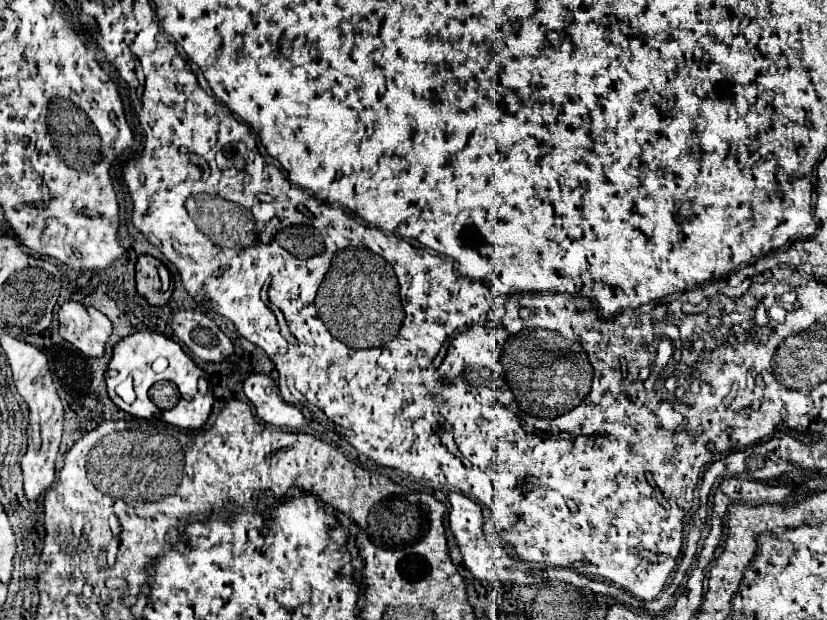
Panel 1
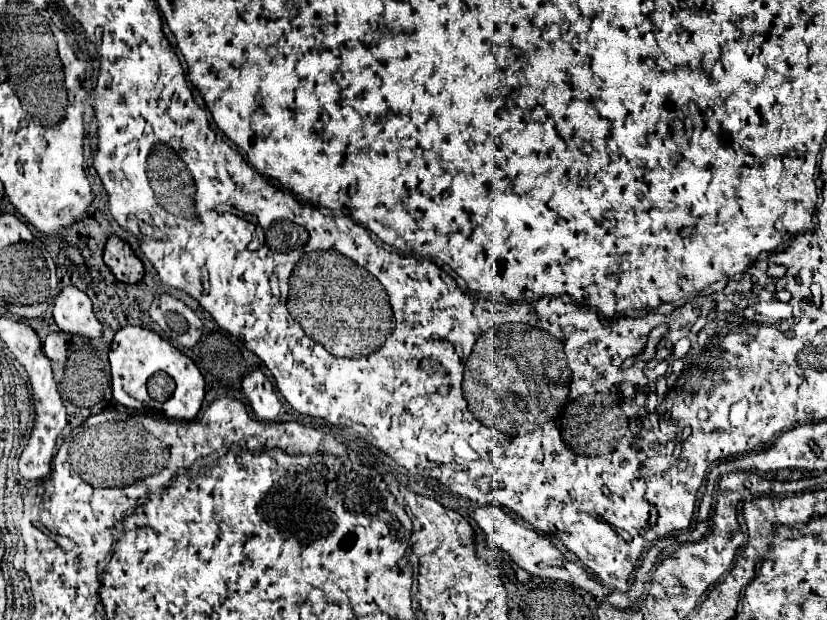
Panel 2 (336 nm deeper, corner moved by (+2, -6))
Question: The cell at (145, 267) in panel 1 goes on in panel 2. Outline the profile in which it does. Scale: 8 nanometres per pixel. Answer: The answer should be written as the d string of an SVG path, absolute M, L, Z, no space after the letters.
M118 236L108 238L104 246L104 264L112 270L116 280L124 284L136 284L144 274L140 258L134 254L130 244Z

